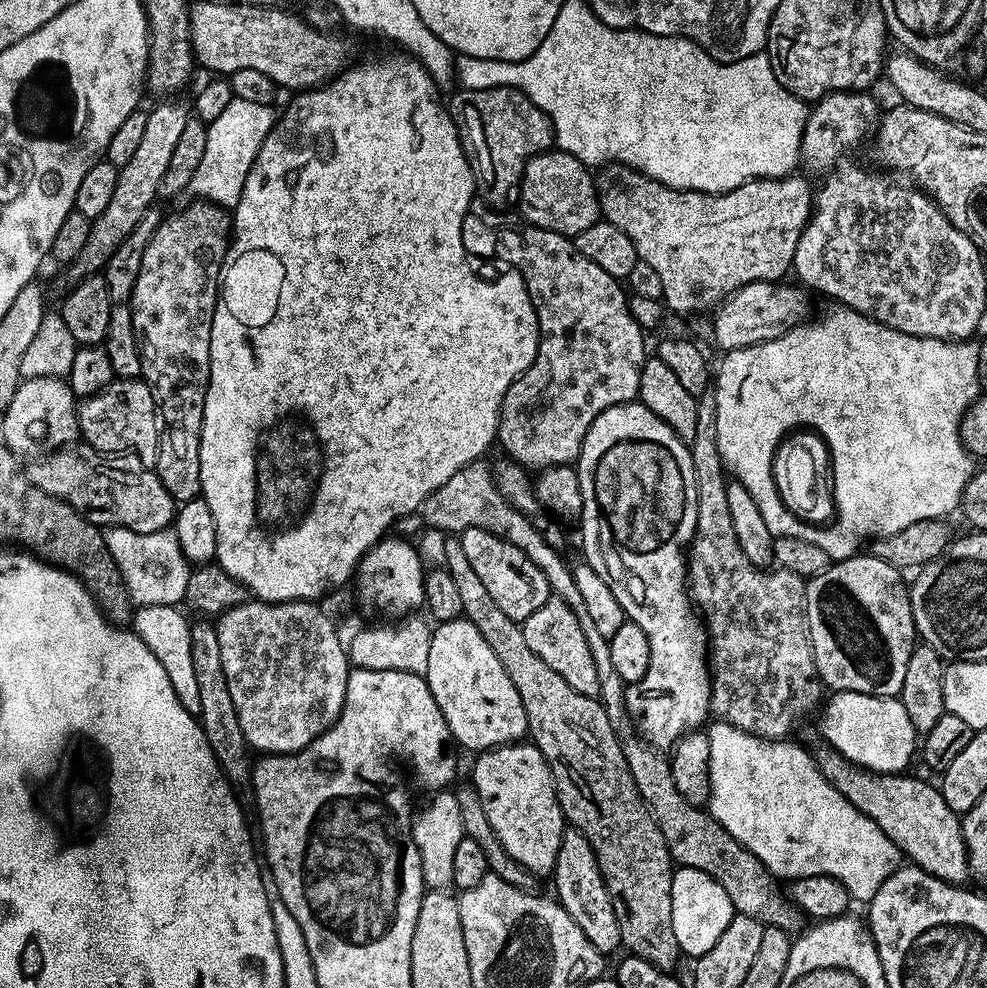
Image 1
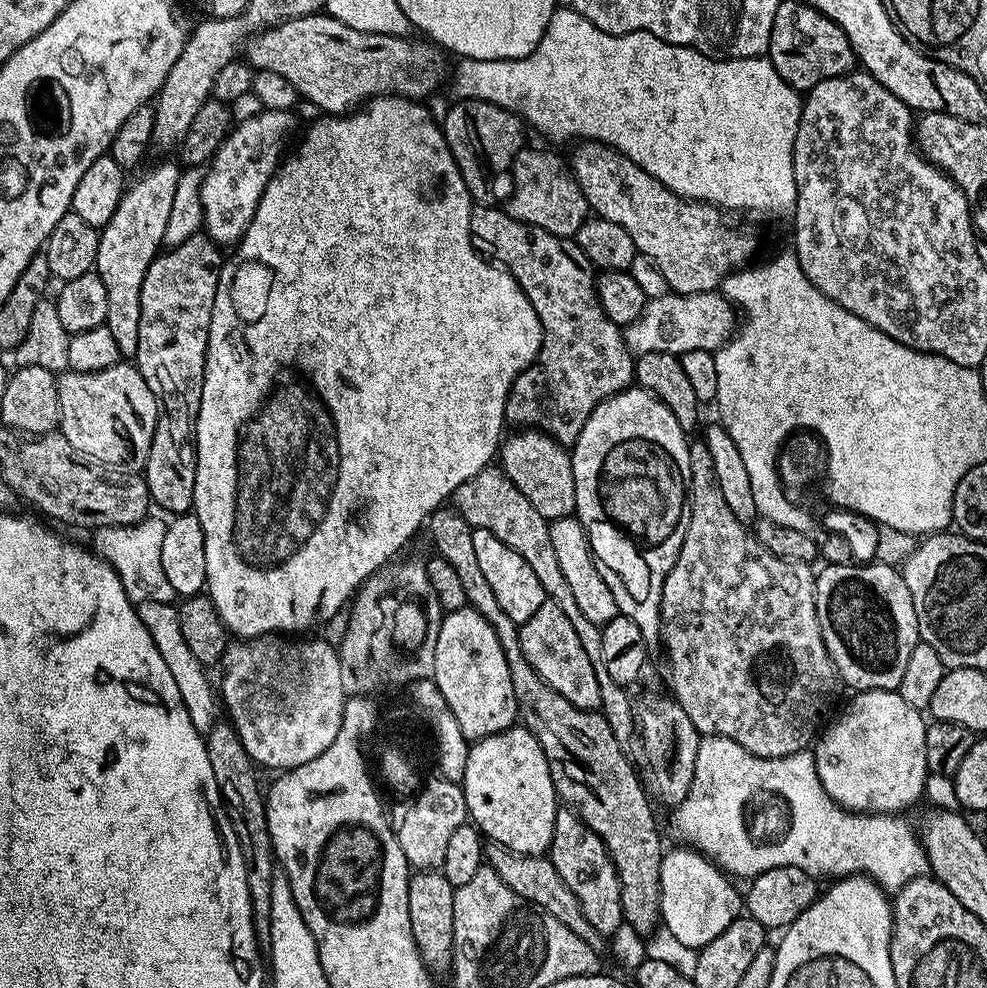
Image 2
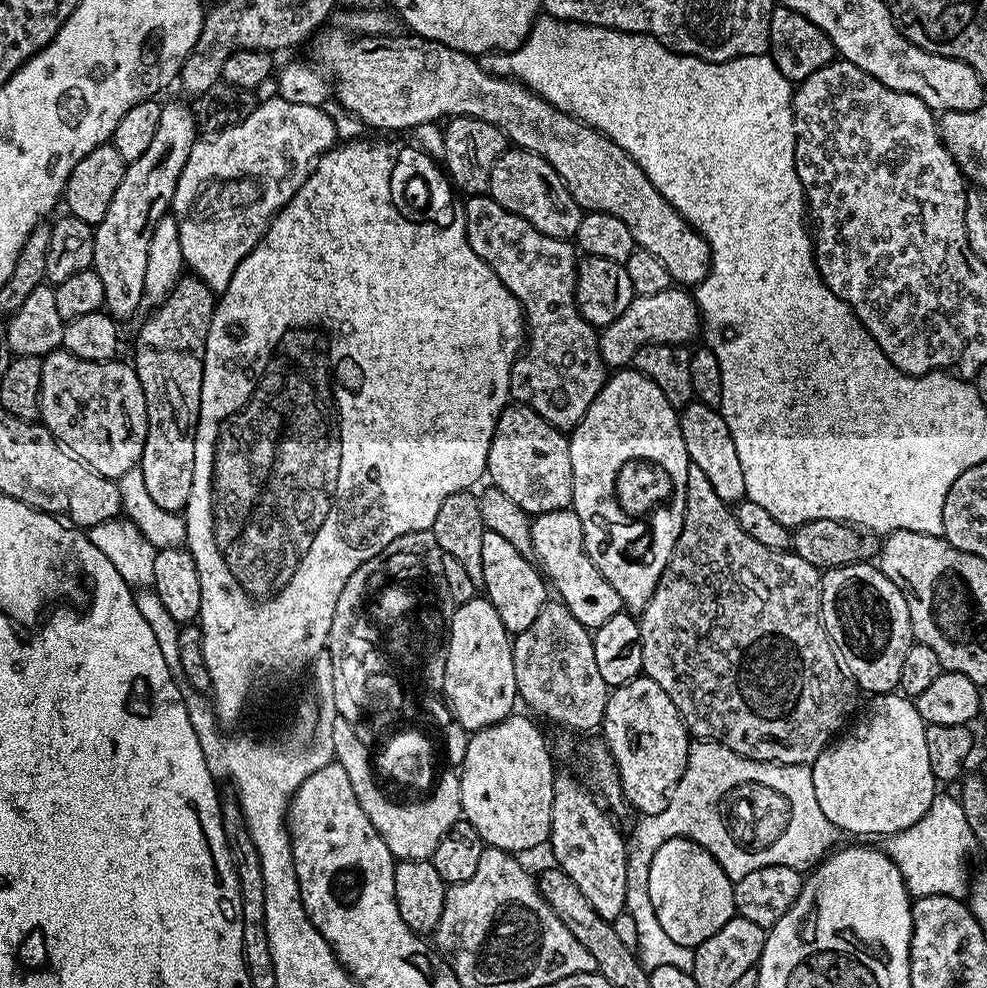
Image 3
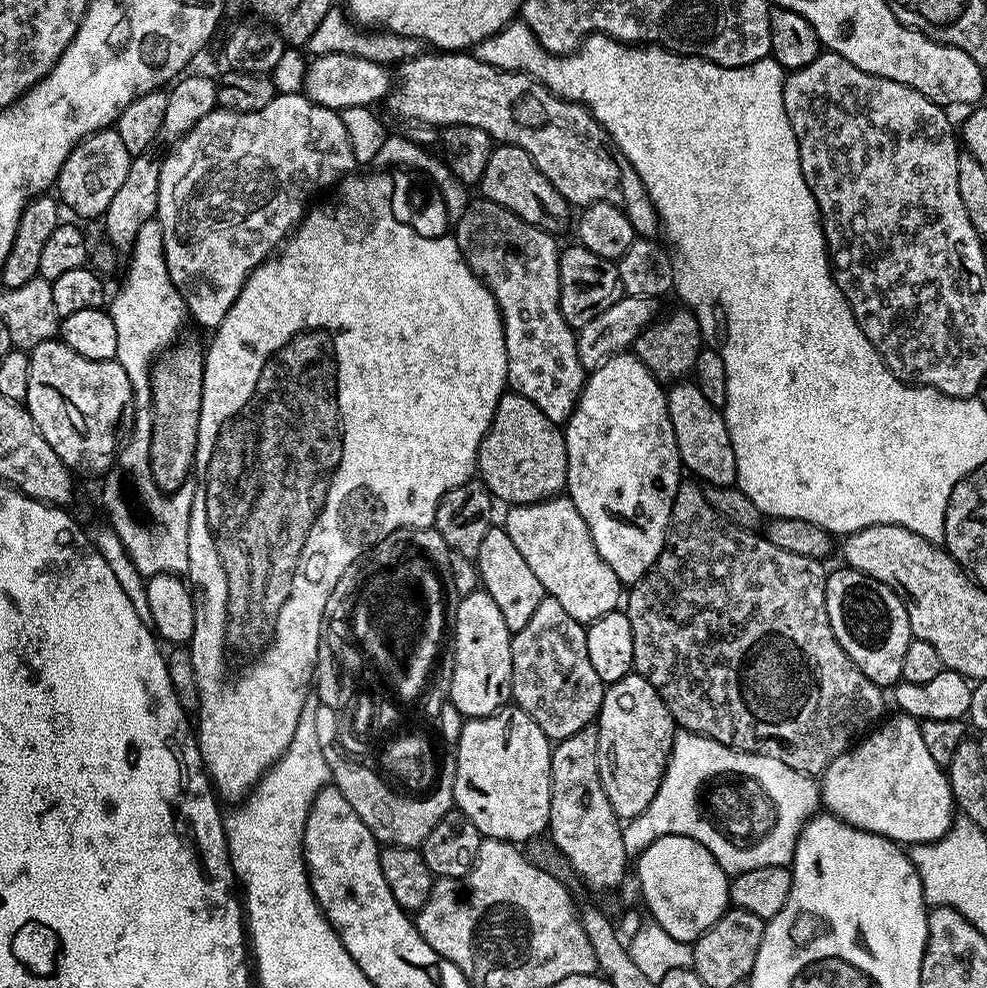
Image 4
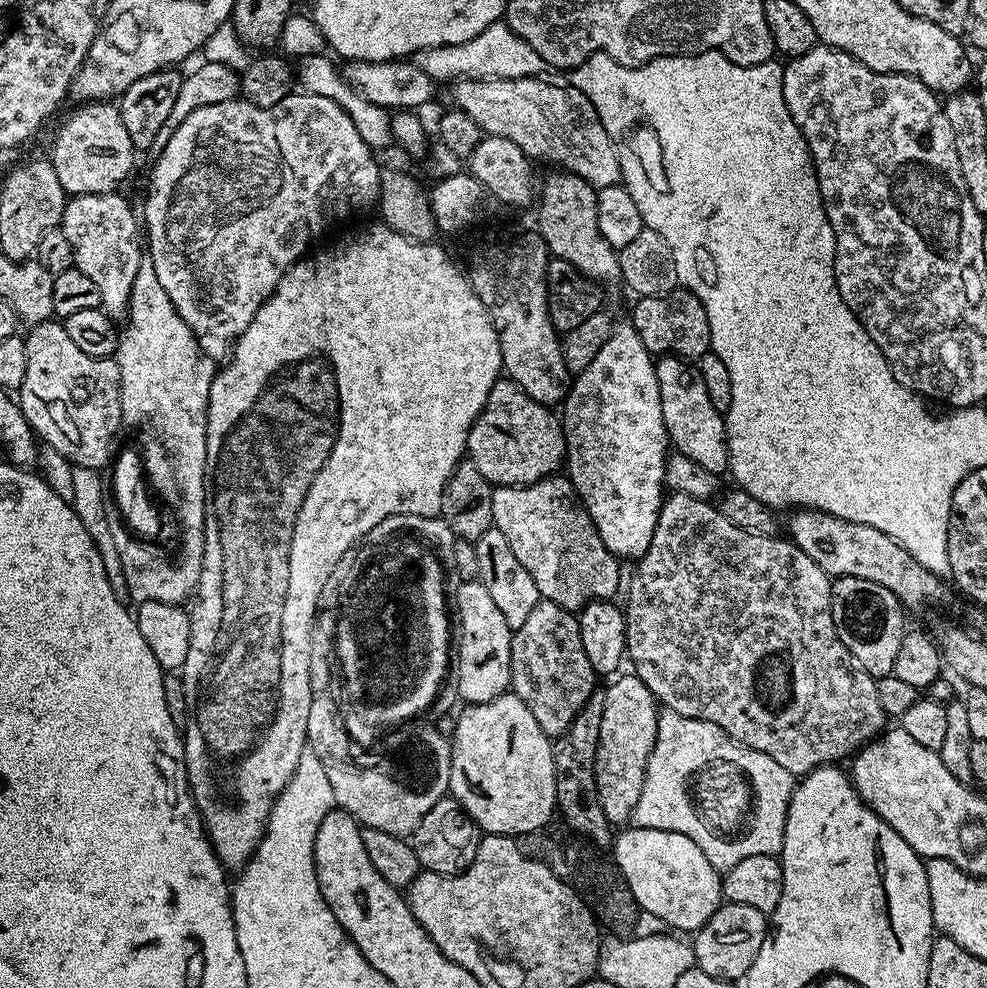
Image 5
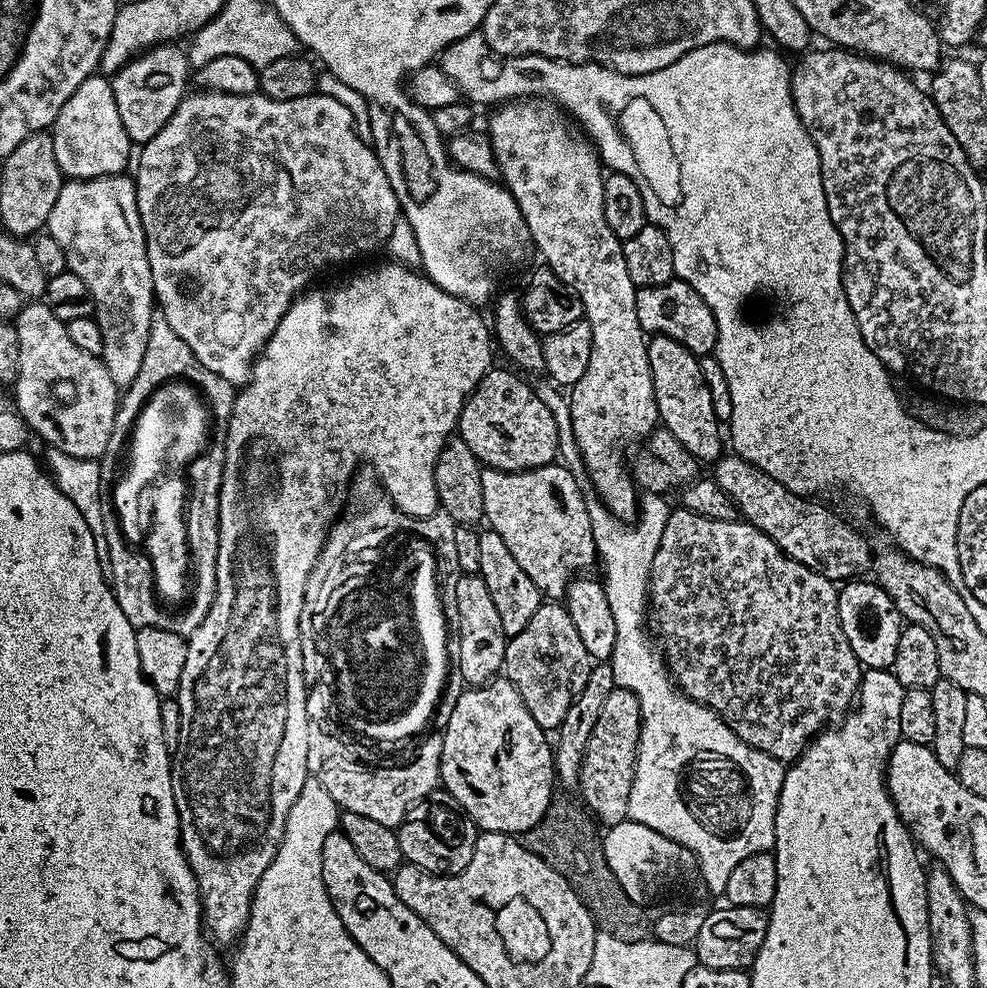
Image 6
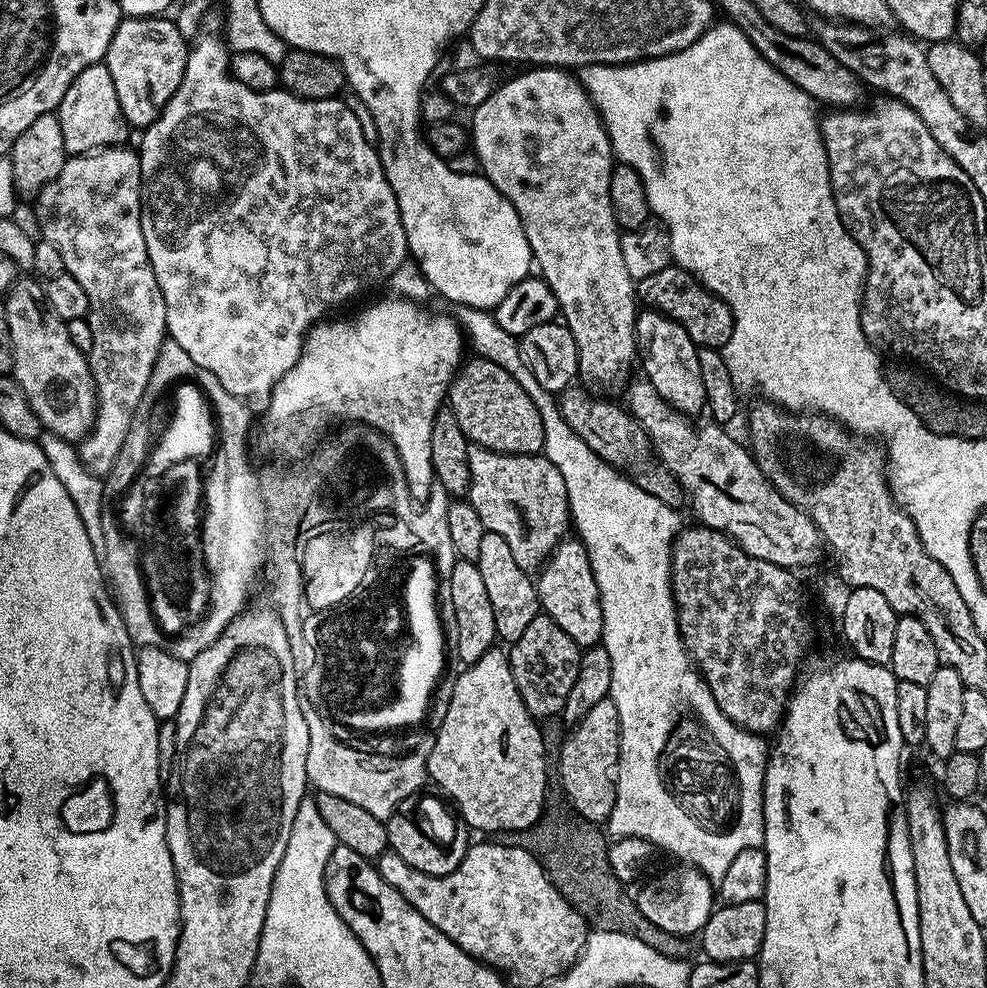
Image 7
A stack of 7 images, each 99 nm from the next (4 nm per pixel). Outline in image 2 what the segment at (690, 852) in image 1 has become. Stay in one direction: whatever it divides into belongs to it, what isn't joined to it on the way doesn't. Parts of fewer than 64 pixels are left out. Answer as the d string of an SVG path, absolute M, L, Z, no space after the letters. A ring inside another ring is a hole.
M499 466L483 468L478 470L478 474L474 474L474 478L466 478L466 482L462 482L462 486L458 486L458 490L452 493L450 504L458 514L462 514L462 518L466 518L472 529L490 530L490 534L494 534L498 542L510 546L510 550L522 554L522 558L530 562L534 574L538 574L538 582L542 582L545 597L554 601L561 608L562 614L570 618L579 640L582 641L582 650L586 650L586 658L590 658L590 666L594 666L598 691L602 694L599 711L603 712L610 730L614 730L614 738L618 738L621 746L628 746L638 732L637 709L632 709L632 700L628 697L629 689L614 682L614 678L610 678L610 673L606 671L606 661L602 659L601 625L590 622L590 618L582 614L582 609L570 591L570 585L566 583L562 569L558 566L554 545L550 543L550 521L542 518L542 514L538 514L538 510L530 506L522 490L518 490L518 486L514 486L510 478L506 478L503 468Z

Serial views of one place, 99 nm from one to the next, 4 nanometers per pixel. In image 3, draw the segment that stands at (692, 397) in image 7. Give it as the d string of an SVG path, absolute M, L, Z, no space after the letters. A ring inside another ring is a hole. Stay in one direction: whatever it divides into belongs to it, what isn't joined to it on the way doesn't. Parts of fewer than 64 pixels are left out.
M693 402L685 408L679 409L678 415L690 463L698 466L698 470L702 470L702 474L706 474L710 486L714 486L714 494L718 494L718 498L722 498L725 504L729 506L739 504L746 497L746 478L742 475L742 462L738 462L738 450L734 450L734 438L730 438L730 426L726 426L722 414L710 406Z

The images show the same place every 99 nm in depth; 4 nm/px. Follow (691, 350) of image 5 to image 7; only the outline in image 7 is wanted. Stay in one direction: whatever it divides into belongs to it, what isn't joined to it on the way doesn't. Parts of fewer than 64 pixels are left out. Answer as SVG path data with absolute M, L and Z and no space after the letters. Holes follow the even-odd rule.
M670 266L666 270L658 270L658 274L650 274L650 278L635 281L635 286L636 299L645 309L661 312L678 322L697 346L723 349L724 344L730 342L730 334L734 330L730 306L703 288L684 268Z

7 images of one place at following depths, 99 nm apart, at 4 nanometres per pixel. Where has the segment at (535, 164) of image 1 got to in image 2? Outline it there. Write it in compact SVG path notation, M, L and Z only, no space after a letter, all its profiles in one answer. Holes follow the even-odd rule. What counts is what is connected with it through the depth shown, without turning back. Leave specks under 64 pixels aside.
M525 146L520 149L520 153L512 160L510 169L512 177L512 192L506 201L506 211L516 220L521 220L527 224L532 224L535 228L546 230L555 236L575 237L578 226L587 220L590 209L578 182L572 177L572 169L560 156L555 156L552 152L543 152L540 148Z

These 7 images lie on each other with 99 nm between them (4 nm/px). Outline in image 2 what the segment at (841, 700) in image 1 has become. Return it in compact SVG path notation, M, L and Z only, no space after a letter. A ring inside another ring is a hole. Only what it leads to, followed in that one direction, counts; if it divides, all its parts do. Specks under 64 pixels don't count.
M871 688L869 692L857 691L853 696L856 697L845 706L844 713L836 721L833 719L815 741L816 773L826 794L843 808L865 814L896 814L892 812L910 807L923 794L924 779L929 779L926 766L928 724L920 717L923 716L921 709L910 706L899 691Z

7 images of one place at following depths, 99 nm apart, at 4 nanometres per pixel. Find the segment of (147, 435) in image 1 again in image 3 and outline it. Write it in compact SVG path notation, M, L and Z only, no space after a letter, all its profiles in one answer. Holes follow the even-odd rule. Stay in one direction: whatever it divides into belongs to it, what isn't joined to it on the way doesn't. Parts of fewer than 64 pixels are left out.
M63 350L43 357L39 414L73 456L114 481L139 465L148 429L146 398L136 369L118 361L83 360Z

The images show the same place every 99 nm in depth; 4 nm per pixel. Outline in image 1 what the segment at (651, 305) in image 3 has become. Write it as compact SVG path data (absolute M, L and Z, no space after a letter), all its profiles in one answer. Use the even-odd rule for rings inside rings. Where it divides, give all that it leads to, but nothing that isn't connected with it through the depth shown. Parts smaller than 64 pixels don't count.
M755 280L725 298L723 304L715 309L716 317L712 320L712 336L720 350L733 352L735 348L773 340L809 319L809 293L803 287L791 288L784 283L788 282Z

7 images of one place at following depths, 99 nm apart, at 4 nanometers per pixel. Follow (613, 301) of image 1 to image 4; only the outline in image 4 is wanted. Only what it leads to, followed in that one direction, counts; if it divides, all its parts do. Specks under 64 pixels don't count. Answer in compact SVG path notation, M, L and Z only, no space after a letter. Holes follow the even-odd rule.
M476 198L473 204L465 206L464 213L457 220L455 217L454 239L472 273L490 289L500 308L506 338L507 387L522 394L522 398L530 398L530 402L534 402L534 406L538 406L550 422L563 425L580 400L586 373L578 358L576 332L567 324L559 308L559 258L562 248L560 244L556 245L557 237L518 218L510 210L498 206L498 202Z

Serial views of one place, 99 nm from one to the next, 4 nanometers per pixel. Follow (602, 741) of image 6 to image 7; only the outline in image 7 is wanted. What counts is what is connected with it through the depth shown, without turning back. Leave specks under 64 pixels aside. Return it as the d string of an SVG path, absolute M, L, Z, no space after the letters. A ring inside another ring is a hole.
M612 699L603 700L575 721L572 733L560 748L560 781L558 787L567 803L582 818L603 825L610 818L616 801L616 767L620 757L620 722L618 706Z

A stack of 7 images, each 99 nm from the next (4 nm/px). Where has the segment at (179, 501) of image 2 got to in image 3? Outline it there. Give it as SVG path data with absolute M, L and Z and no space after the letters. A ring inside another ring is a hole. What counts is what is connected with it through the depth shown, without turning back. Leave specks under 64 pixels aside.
M181 275L167 298L151 309L152 313L145 318L144 325L136 336L134 367L144 391L148 415L146 442L138 465L138 480L146 486L146 494L150 494L150 498L154 498L154 503L162 506L162 510L183 513L190 498L190 486L194 482L194 442L200 417L206 338L213 307L214 293L197 276Z

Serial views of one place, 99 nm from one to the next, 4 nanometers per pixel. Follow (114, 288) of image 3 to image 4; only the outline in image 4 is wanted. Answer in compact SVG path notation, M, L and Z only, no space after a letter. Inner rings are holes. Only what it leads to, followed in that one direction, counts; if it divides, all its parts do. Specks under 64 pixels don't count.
M181 75L167 89L166 114L162 117L162 130L158 130L158 138L154 138L151 150L132 158L130 174L126 174L126 182L122 182L118 194L114 194L110 206L104 211L102 217L104 232L108 235L109 242L107 241L107 243L113 249L131 249L132 243L138 238L138 230L142 230L142 222L150 222L155 217L156 207L158 206L158 182L160 181L160 166L162 163L161 154L171 152L179 144L180 139L193 126L202 118L206 118L206 114L217 111L217 81L215 79L211 80L208 76L188 75Z

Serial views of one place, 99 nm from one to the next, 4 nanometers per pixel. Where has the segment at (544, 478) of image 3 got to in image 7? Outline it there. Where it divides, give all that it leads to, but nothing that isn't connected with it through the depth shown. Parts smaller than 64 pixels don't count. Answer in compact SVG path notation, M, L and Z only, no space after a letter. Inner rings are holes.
M465 359L461 363L459 372L452 380L452 385L448 387L446 397L447 407L452 409L454 418L458 418L458 426L462 426L462 434L466 434L468 441L475 447L489 448L502 454L530 456L539 453L544 447L544 427L542 418L538 415L538 406L530 402L530 394L526 394L526 390L522 390L522 386L518 386L518 382L514 382L514 378L506 374L506 370L502 370L502 366L489 360L472 359Z

